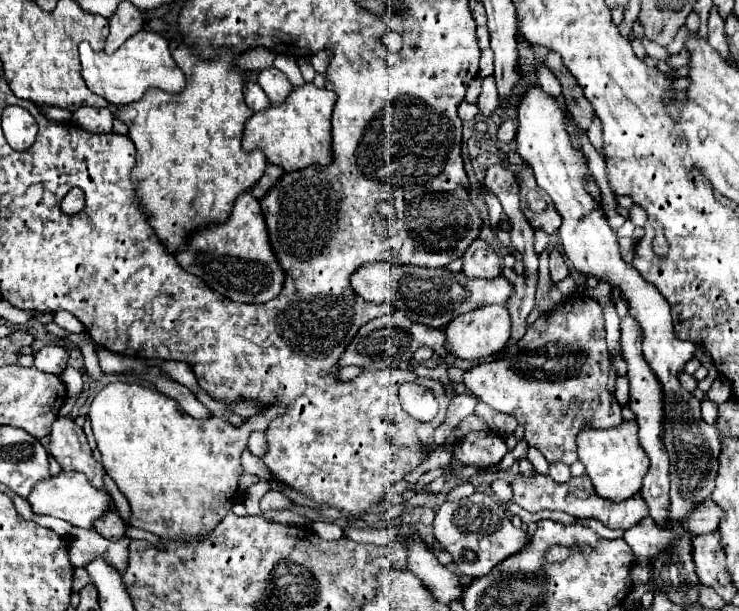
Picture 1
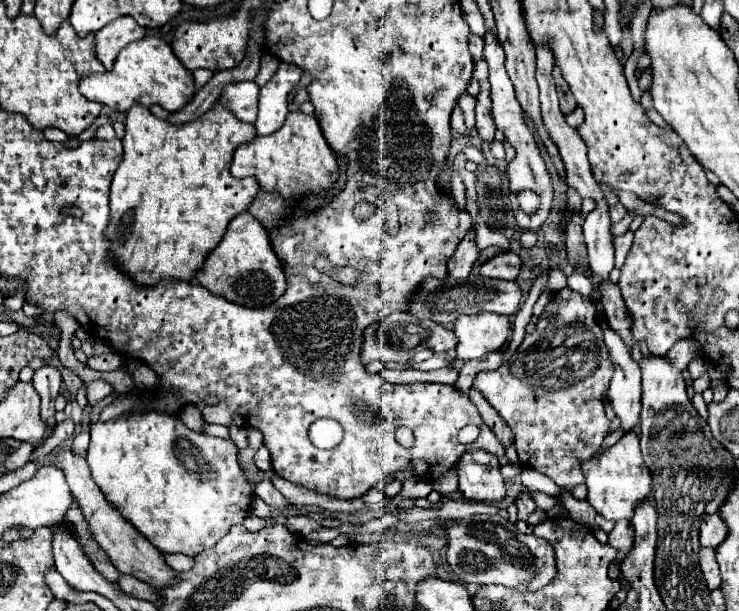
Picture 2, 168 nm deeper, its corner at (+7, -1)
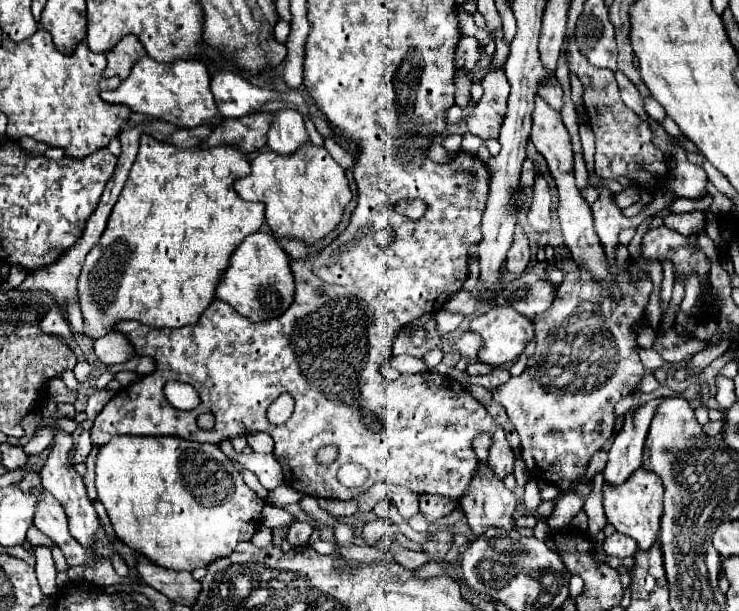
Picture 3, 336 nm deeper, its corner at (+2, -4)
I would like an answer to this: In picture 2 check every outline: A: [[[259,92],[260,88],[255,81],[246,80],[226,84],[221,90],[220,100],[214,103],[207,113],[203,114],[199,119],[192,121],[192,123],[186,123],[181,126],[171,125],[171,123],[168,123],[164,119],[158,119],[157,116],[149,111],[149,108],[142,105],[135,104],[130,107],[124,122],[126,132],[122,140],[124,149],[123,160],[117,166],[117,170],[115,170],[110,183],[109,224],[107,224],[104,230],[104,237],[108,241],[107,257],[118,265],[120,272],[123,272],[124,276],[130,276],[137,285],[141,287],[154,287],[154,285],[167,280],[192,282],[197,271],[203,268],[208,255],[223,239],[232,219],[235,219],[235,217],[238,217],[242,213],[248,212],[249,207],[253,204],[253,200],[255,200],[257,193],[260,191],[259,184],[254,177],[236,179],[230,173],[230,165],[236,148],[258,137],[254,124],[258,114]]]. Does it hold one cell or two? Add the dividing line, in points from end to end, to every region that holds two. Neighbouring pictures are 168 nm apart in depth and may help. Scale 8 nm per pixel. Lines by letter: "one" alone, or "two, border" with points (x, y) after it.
A: two, border (218, 101), (224, 104), (241, 121), (253, 124)

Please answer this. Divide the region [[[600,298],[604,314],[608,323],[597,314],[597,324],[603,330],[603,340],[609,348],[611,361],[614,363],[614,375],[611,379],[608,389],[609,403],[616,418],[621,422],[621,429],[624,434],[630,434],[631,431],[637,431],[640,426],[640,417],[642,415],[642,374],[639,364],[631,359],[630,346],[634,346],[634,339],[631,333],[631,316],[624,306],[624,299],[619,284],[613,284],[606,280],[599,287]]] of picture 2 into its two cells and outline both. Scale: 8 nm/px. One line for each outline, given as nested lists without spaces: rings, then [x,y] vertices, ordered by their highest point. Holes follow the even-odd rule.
[[[606,280],[599,287],[600,298],[607,324],[621,336],[621,340],[627,346],[634,346],[634,339],[631,333],[631,316],[624,306],[624,299],[619,284],[613,284]]]
[[[597,314],[597,324],[603,330],[603,340],[609,348],[611,361],[614,363],[614,375],[611,379],[608,389],[609,403],[616,418],[621,422],[621,429],[624,434],[630,434],[631,431],[637,431],[640,426],[640,417],[642,415],[642,374],[639,364],[631,359],[630,346],[627,346],[621,336],[612,330],[607,323]]]

